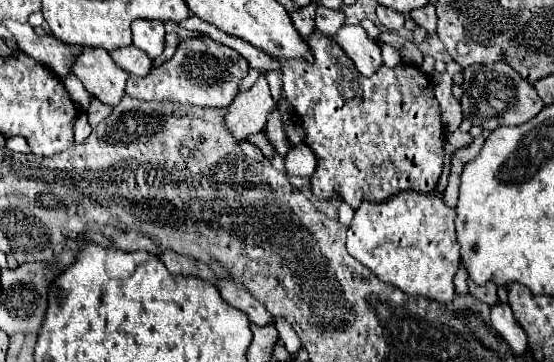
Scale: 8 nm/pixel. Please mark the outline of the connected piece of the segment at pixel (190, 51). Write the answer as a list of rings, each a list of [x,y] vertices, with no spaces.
[[[207,35],[201,37],[185,37],[179,41],[175,55],[163,63],[161,67],[151,69],[145,77],[129,75],[125,95],[141,101],[171,101],[195,107],[227,107],[237,91],[241,81],[249,73],[249,63],[241,57],[235,49],[209,39]]]

